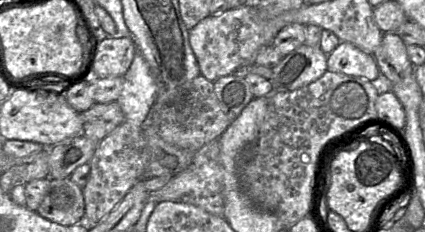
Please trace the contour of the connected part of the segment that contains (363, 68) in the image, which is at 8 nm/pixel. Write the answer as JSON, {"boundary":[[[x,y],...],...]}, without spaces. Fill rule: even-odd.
{"boundary":[[[341,42],[327,55],[327,70],[365,78],[380,85],[380,71],[372,54]]]}

